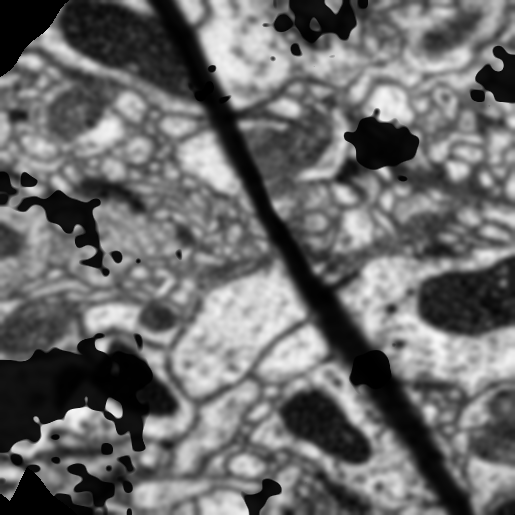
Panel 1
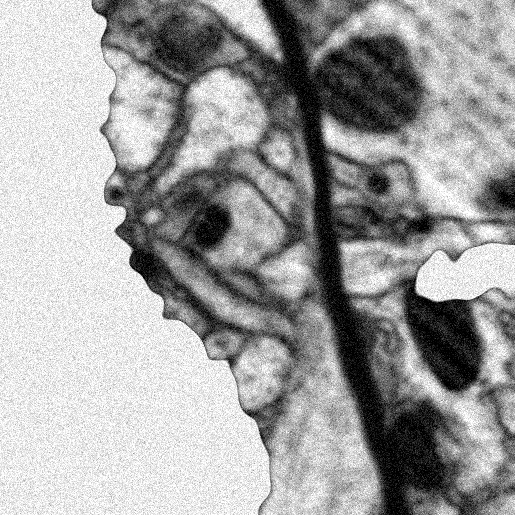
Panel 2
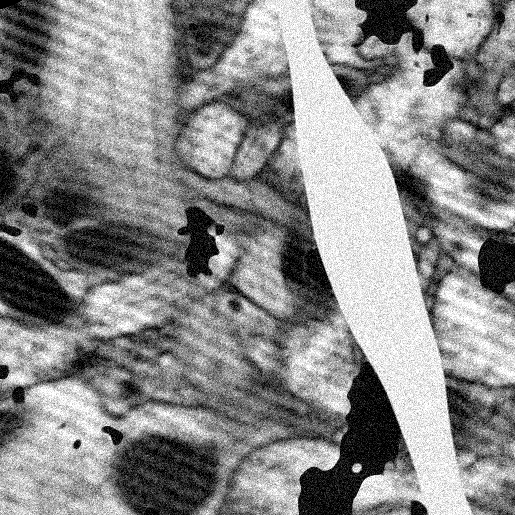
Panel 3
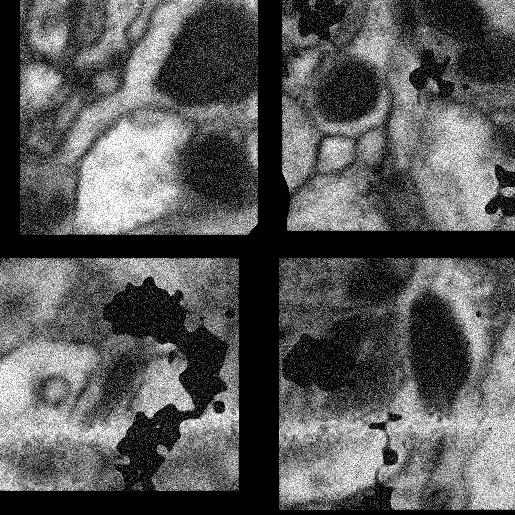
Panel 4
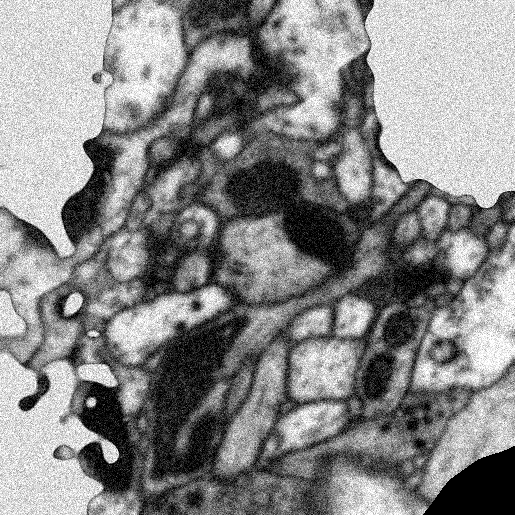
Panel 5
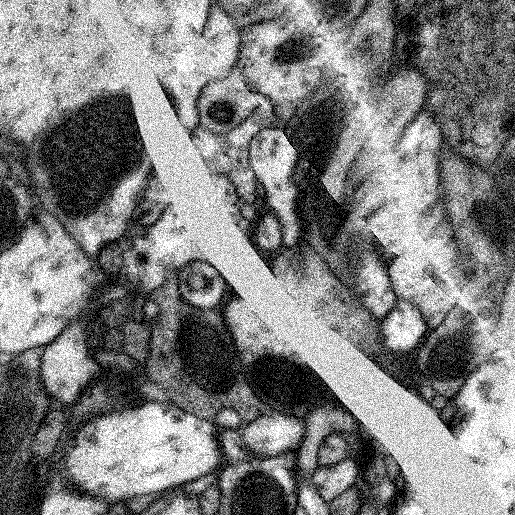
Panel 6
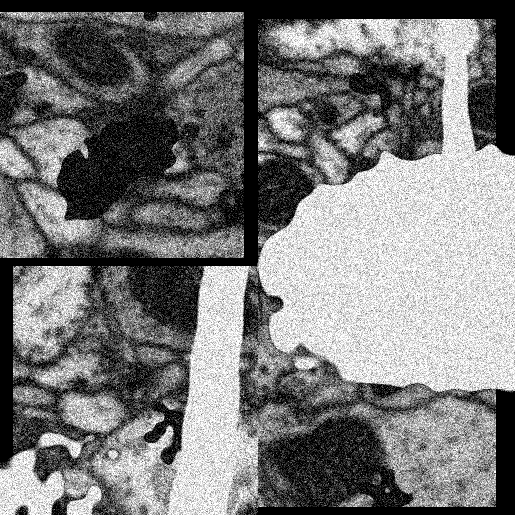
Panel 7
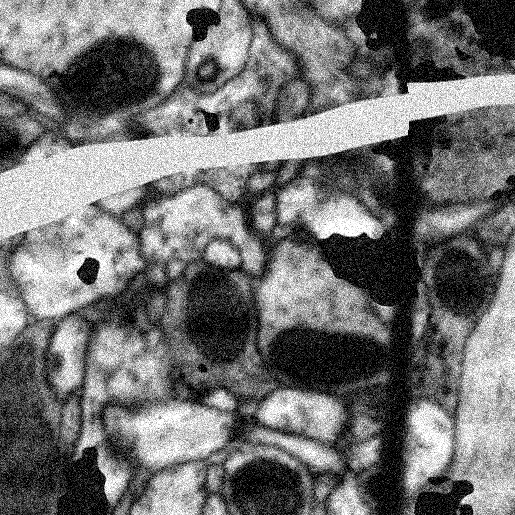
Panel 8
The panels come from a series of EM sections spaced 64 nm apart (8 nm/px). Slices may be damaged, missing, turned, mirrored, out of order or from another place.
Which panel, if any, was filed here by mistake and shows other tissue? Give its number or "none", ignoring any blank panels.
1

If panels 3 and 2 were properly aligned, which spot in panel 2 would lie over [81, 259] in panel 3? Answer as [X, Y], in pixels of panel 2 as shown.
[367, 326]

